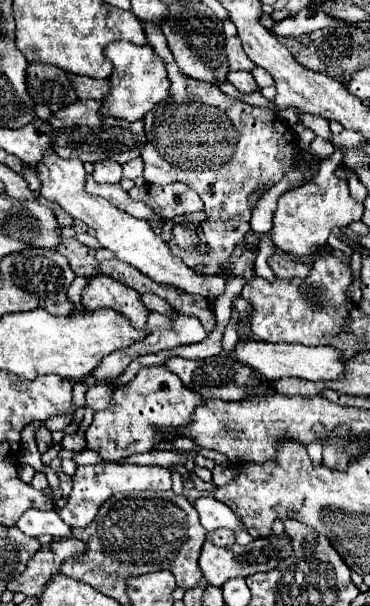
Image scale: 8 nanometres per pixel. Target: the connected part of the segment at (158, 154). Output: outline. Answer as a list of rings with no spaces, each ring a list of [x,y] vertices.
[[[145,21],[143,25],[145,25],[145,33],[147,33],[147,41],[149,41],[151,49],[159,59],[165,61],[167,75],[171,81],[169,97],[165,101],[157,103],[143,117],[145,135],[147,135],[147,143],[141,151],[141,159],[145,163],[143,177],[147,183],[155,183],[155,185],[183,181],[199,193],[199,197],[203,199],[203,205],[205,205],[203,209],[207,213],[207,219],[201,223],[201,229],[205,231],[209,253],[201,254],[198,249],[194,249],[194,251],[181,249],[173,241],[173,235],[168,245],[173,257],[179,257],[188,267],[207,273],[207,275],[221,275],[223,263],[233,253],[237,241],[249,231],[249,195],[253,191],[257,191],[257,187],[263,187],[263,185],[273,187],[275,183],[281,181],[281,177],[287,173],[287,169],[293,167],[293,163],[295,163],[293,161],[295,159],[295,147],[293,147],[295,145],[295,131],[283,119],[279,119],[279,115],[275,115],[271,109],[251,107],[247,103],[233,101],[231,97],[223,95],[217,85],[207,83],[207,81],[197,81],[197,79],[183,75],[179,71],[173,55],[169,53],[169,47],[167,47],[165,35],[161,33],[161,27],[157,27],[155,23],[149,23],[149,21]]]

